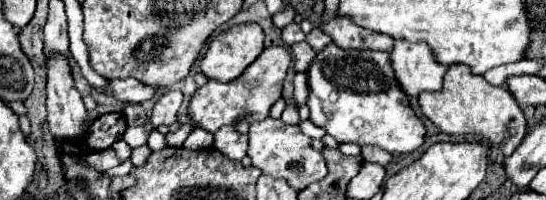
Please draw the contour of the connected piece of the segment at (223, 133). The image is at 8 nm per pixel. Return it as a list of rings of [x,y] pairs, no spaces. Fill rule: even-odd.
[[[221,128],[215,132],[215,144],[219,152],[223,152],[229,160],[243,160],[247,154],[247,136],[235,132],[233,128]]]

